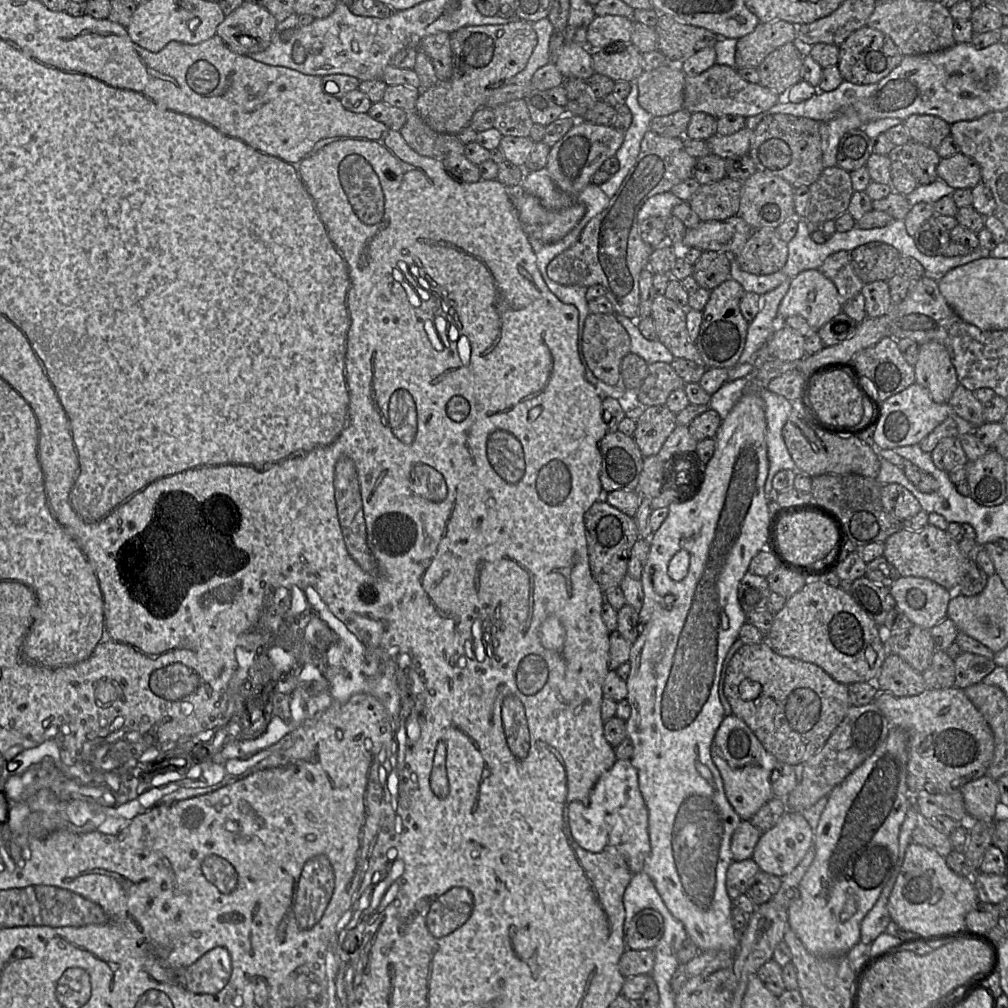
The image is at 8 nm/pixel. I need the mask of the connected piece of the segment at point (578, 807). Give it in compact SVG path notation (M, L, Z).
M616 759L614 765L603 773L586 801L573 801L568 809L568 821L572 837L585 850L598 853L612 846L624 857L632 873L643 872L644 863L650 853L648 832L648 810L639 789L638 773L629 759Z

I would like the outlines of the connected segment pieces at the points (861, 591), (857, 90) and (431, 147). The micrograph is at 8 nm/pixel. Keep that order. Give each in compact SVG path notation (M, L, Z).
M865 576L852 582L850 594L878 626L883 625L887 614L896 607L889 587L879 585Z
M843 80L836 89L827 92L817 91L813 96L799 103L788 102L782 98L770 109L748 118L746 127L754 130L761 120L776 113L826 122L843 108L858 101L865 101L876 88L877 83L858 85Z
M409 111L406 123L399 130L406 143L418 154L440 161L447 173L461 183L478 182L479 168L465 156L465 144L455 134L439 133L431 129L415 111Z

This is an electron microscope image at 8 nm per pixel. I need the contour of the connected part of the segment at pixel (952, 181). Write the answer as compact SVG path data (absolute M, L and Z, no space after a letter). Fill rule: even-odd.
M961 152L941 158L936 171L938 179L955 190L972 189L982 182L980 165Z

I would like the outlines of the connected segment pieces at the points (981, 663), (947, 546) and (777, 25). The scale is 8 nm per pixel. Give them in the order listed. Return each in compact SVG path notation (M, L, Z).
M962 652L957 656L954 665L954 686L961 689L981 682L996 667L992 659L968 652Z
M927 524L920 530L901 529L884 542L883 557L903 576L930 579L949 591L956 591L970 569L971 560L962 554L958 542L951 535L934 525Z
M775 20L760 23L755 29L739 38L735 48L737 69L757 68L765 57L778 47L796 41L796 25Z

